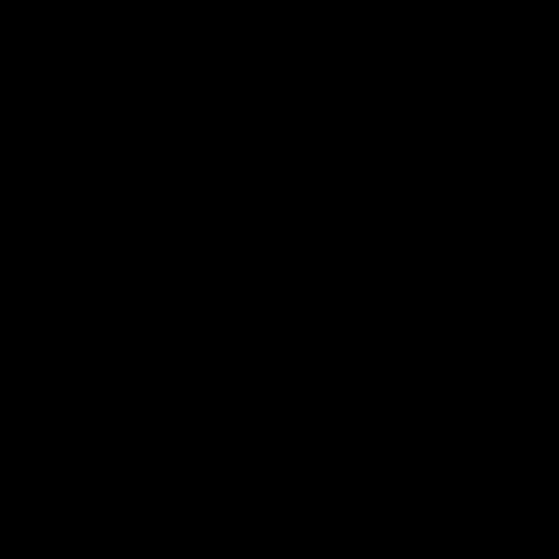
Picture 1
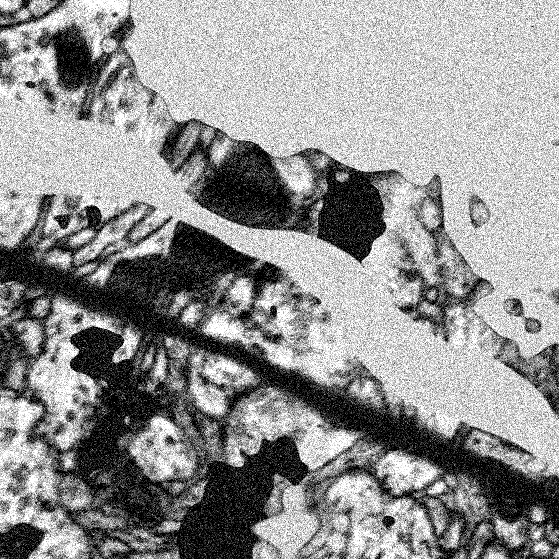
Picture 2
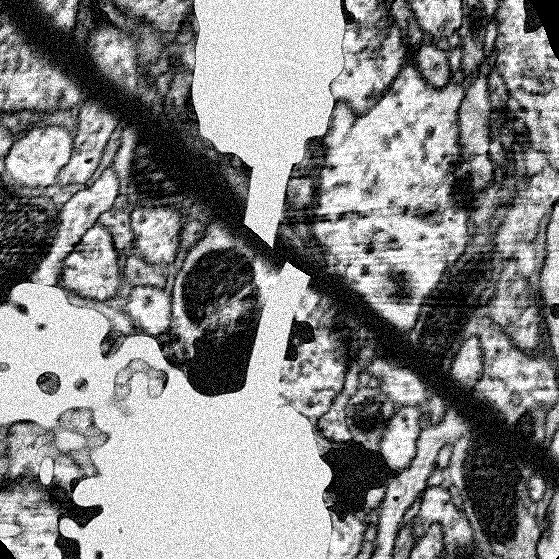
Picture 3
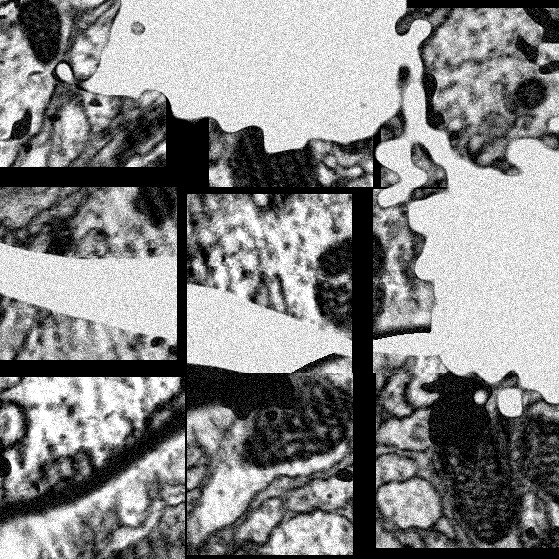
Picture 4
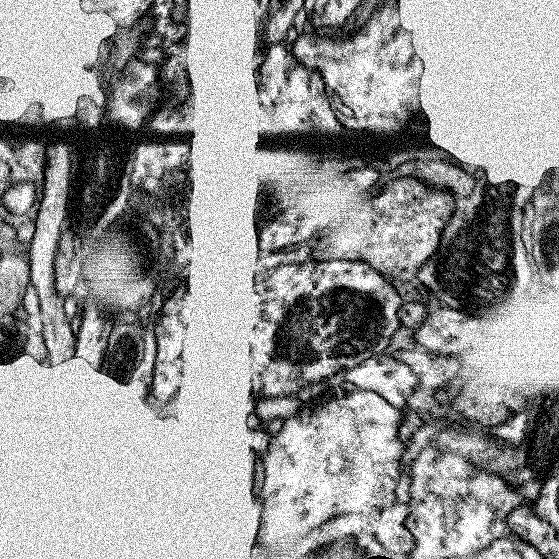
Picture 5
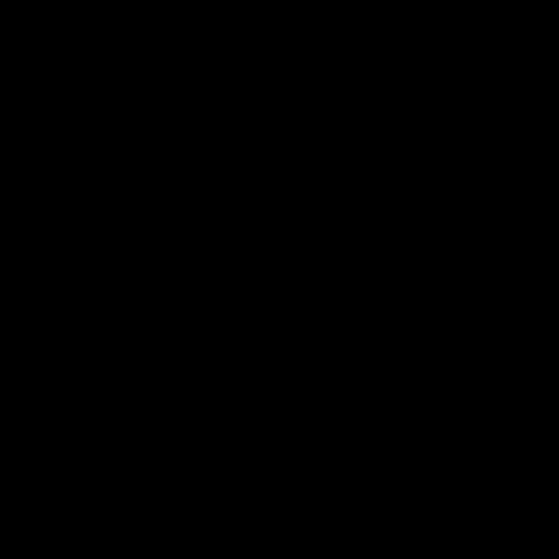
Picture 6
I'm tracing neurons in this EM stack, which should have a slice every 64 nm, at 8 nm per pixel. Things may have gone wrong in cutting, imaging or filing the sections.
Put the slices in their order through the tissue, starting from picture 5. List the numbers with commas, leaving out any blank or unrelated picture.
5, 3, 4, 2

